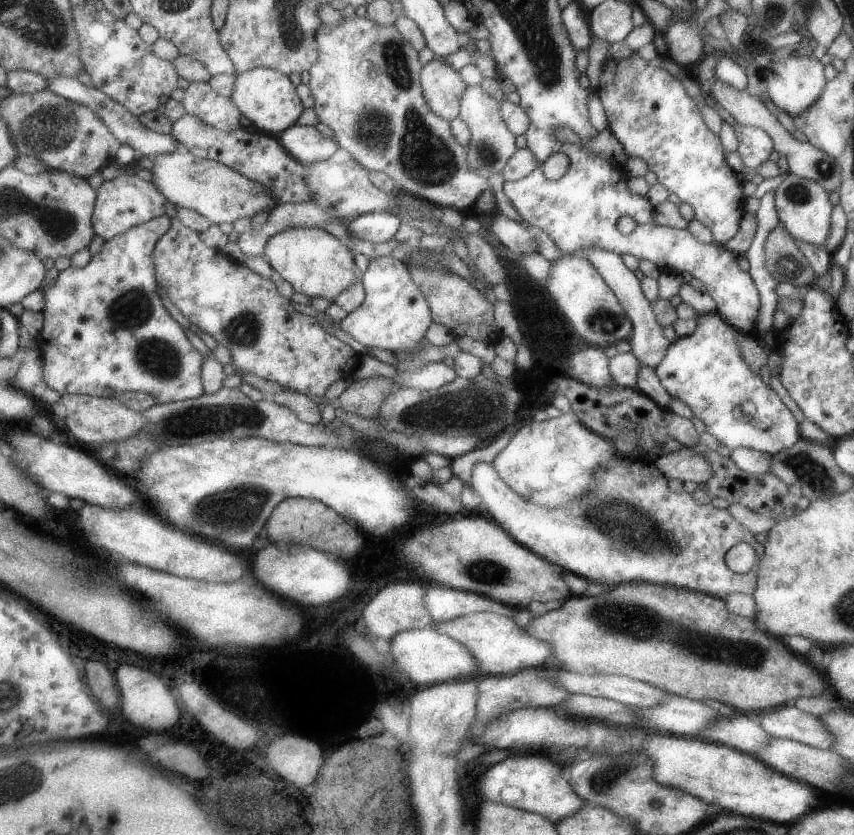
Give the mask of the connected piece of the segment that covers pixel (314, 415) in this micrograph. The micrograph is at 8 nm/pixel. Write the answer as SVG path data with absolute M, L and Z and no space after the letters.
M286 388L275 393L270 399L281 406L289 407L306 423L319 425L323 420L320 405L315 400L311 400L309 395Z

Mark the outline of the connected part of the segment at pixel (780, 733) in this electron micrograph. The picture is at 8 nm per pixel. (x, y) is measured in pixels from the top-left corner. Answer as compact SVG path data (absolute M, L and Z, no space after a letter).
M782 705L768 711L761 711L759 726L771 737L794 741L812 748L829 750L831 736L823 728L817 716L801 712L790 705Z

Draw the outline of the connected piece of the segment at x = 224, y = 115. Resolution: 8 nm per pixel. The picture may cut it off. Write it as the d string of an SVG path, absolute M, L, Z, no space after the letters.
M210 82L190 83L182 103L189 114L207 124L226 131L241 128L241 109L232 98L219 94Z

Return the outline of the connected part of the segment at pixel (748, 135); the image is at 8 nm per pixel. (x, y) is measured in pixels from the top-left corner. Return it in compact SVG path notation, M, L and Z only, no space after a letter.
M725 115L725 119L729 121L729 125L737 136L736 151L741 156L745 168L755 168L769 159L774 148L771 137L764 130L759 127L739 125L727 115Z

